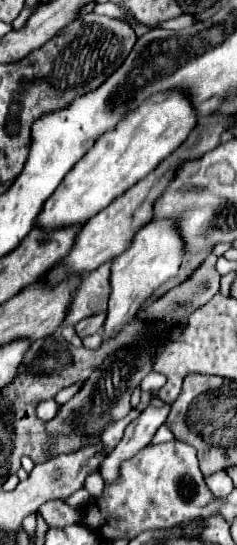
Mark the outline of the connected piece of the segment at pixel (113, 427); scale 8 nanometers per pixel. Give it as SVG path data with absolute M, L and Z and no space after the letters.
M132 409L123 419L109 425L102 433L101 441L104 444L106 454L110 453L121 441L126 426L140 415L140 410Z

